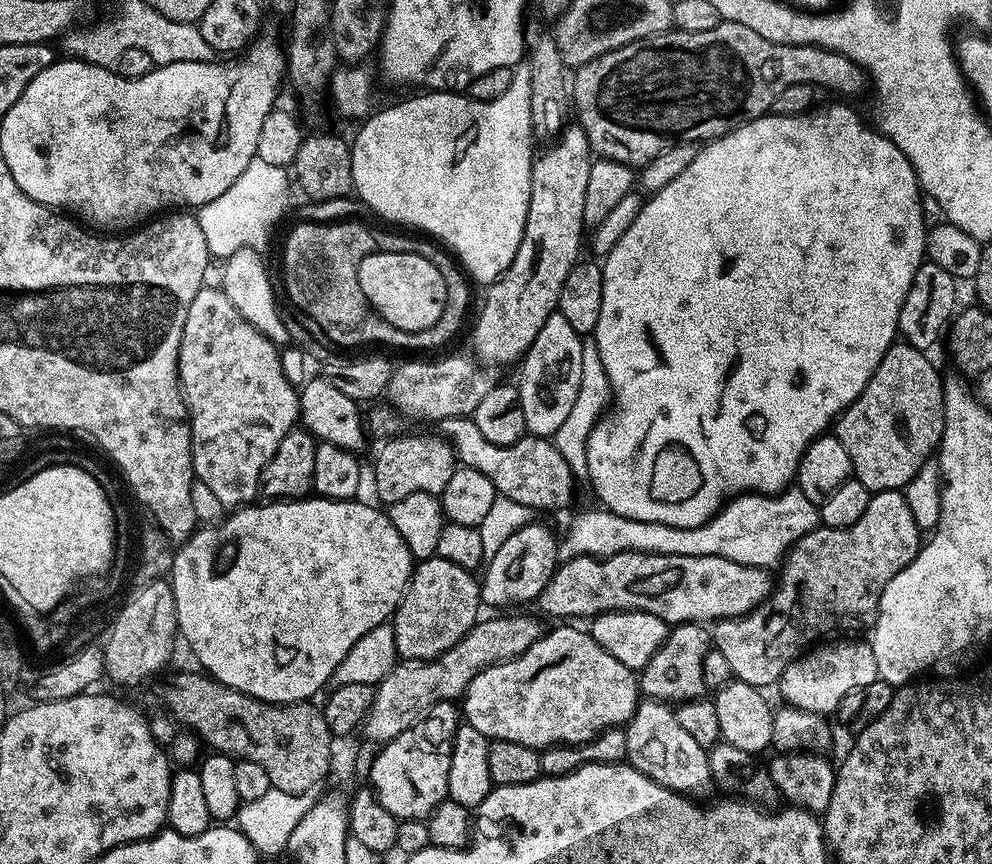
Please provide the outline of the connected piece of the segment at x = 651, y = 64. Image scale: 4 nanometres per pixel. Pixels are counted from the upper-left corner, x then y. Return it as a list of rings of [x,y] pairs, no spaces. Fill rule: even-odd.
[[[724,20],[714,26],[714,30],[702,30],[702,34],[693,32],[681,32],[669,30],[660,32],[657,36],[649,36],[647,40],[635,40],[618,50],[610,50],[590,62],[586,62],[581,68],[575,69],[570,80],[570,100],[574,105],[574,112],[580,115],[579,127],[583,128],[588,145],[592,147],[597,157],[633,166],[649,164],[662,150],[666,150],[672,143],[681,138],[685,144],[696,144],[697,142],[711,142],[717,136],[724,136],[728,132],[740,128],[744,124],[757,120],[759,116],[766,116],[772,112],[774,98],[782,94],[782,90],[793,86],[815,86],[817,89],[829,88],[832,92],[841,92],[844,96],[856,96],[866,84],[866,73],[860,65],[854,63],[849,56],[843,56],[841,52],[835,52],[829,48],[819,48],[817,44],[779,44],[762,38],[762,34],[754,34],[750,26],[742,26],[733,20]]]

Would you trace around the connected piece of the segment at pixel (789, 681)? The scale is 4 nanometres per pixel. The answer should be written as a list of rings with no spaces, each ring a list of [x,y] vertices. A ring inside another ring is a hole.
[[[836,638],[805,651],[782,670],[778,689],[784,695],[785,705],[821,714],[835,713],[838,702],[850,694],[850,690],[863,688],[878,679],[874,650],[864,638]]]

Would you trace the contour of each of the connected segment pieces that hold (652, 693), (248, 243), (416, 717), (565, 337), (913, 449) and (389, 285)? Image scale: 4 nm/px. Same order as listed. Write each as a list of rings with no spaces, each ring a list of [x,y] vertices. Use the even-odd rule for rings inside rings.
[[[678,624],[669,627],[666,642],[658,646],[658,654],[638,672],[638,687],[647,699],[660,700],[669,706],[699,700],[706,689],[702,678],[704,656],[713,647],[711,631],[704,624]]]
[[[254,159],[238,178],[234,178],[234,186],[230,190],[225,190],[223,194],[218,194],[214,202],[206,202],[198,209],[198,219],[202,226],[202,234],[206,234],[206,246],[213,257],[226,258],[234,254],[234,250],[243,248],[254,248],[264,250],[268,244],[268,239],[272,236],[272,231],[276,228],[276,223],[284,216],[284,211],[288,208],[288,180],[290,184],[290,172],[288,168],[274,166],[271,162],[262,162]]]
[[[496,614],[493,620],[477,620],[457,644],[432,660],[405,660],[397,663],[390,674],[386,674],[386,678],[375,685],[374,702],[362,725],[365,738],[379,742],[392,740],[407,728],[420,723],[435,704],[459,701],[470,682],[474,682],[482,670],[510,658],[518,658],[518,654],[530,650],[530,646],[534,646],[542,634],[539,622],[532,616],[508,615],[512,614]]]
[[[559,310],[550,314],[546,322],[542,322],[542,330],[538,330],[538,338],[529,346],[520,368],[520,401],[522,414],[526,418],[526,429],[531,435],[545,438],[555,437],[558,426],[566,422],[570,410],[574,406],[574,398],[578,398],[578,386],[582,382],[582,350],[585,341],[562,318]]]
[[[903,342],[892,343],[878,370],[874,370],[866,390],[862,390],[856,401],[845,412],[840,413],[835,421],[834,434],[842,442],[842,446],[846,446],[846,454],[850,454],[852,475],[871,493],[906,489],[940,447],[940,439],[944,433],[944,382],[942,372],[928,358],[914,346]]]
[[[377,250],[371,252],[356,267],[358,270],[358,284],[362,286],[362,294],[366,294],[368,304],[382,317],[390,326],[398,330],[407,332],[417,332],[426,330],[442,318],[442,310],[448,301],[449,281],[444,281],[444,276],[440,273],[440,268],[432,260],[427,260],[424,256],[419,256],[416,252],[383,252]]]

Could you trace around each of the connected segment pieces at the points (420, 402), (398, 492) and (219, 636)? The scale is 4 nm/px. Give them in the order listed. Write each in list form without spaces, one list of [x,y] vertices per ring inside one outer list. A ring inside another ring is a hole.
[[[444,356],[441,360],[408,358],[412,360],[405,364],[397,363],[386,389],[387,403],[401,417],[409,416],[412,420],[439,422],[455,416],[471,417],[472,412],[478,410],[478,402],[482,402],[482,398],[496,387],[498,377],[492,373],[495,371],[491,367],[469,356]]]
[[[393,435],[385,439],[376,456],[376,496],[384,506],[402,502],[409,494],[429,492],[439,496],[446,490],[446,482],[456,472],[458,461],[456,451],[443,435],[436,436],[400,436]]]
[[[280,498],[275,502],[256,502],[251,506],[235,509],[215,526],[197,527],[196,531],[175,549],[170,583],[176,607],[176,627],[183,643],[184,640],[188,643],[189,650],[196,655],[197,662],[201,664],[199,667],[208,676],[226,688],[233,688],[264,703],[308,702],[313,699],[311,696],[315,692],[323,693],[329,687],[342,658],[350,654],[354,642],[358,642],[362,634],[370,634],[374,626],[391,621],[396,607],[400,605],[400,599],[404,596],[404,591],[408,588],[414,558],[406,542],[402,542],[402,534],[398,534],[398,530],[392,525],[387,511],[360,503],[359,499],[325,500],[323,498]]]

